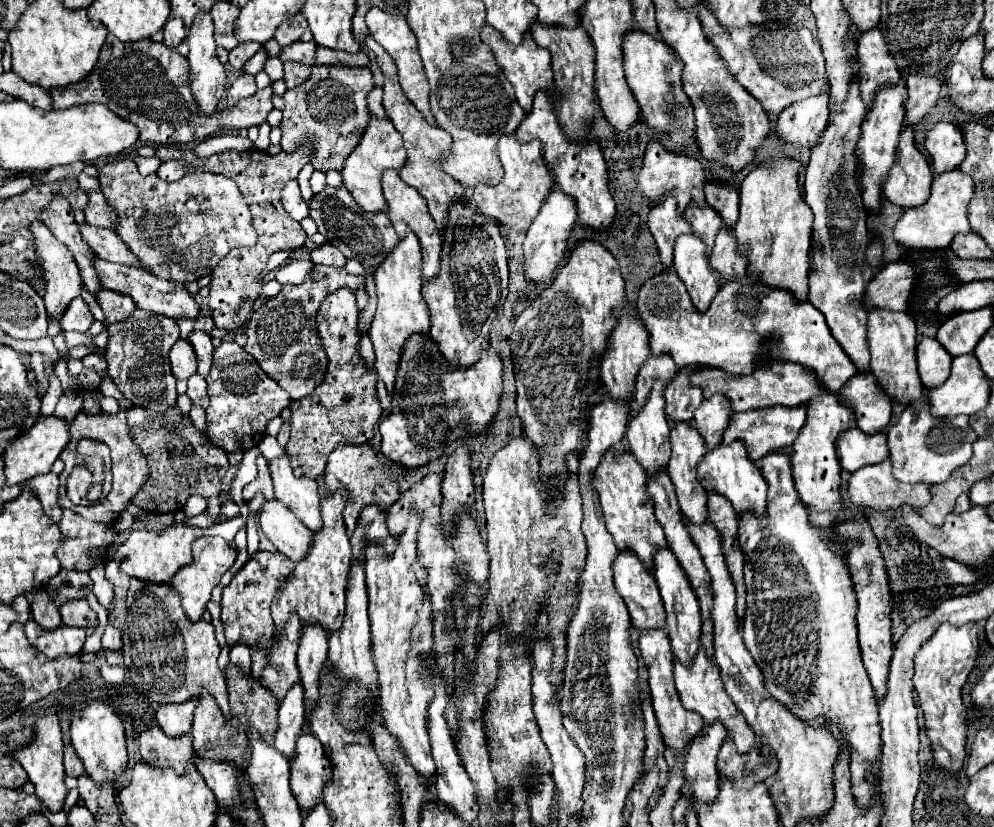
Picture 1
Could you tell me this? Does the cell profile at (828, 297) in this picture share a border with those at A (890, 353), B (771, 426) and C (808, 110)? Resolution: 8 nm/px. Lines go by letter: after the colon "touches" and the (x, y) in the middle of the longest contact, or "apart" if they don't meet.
A: touches (865, 340)
B: apart
C: touches (825, 126)

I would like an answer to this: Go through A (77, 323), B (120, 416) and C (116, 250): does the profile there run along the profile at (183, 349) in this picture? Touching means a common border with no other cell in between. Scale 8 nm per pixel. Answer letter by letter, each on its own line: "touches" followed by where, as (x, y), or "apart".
A: apart
B: apart
C: apart

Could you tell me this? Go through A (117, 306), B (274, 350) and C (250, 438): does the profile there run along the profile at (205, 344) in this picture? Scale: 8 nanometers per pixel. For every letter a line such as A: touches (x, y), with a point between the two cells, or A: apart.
A: apart
B: apart
C: touches (211, 363)

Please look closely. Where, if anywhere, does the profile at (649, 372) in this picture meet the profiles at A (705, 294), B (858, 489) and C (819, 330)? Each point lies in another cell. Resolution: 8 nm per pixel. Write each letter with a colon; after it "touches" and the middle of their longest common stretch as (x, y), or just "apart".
A: apart
B: apart
C: touches (669, 354)

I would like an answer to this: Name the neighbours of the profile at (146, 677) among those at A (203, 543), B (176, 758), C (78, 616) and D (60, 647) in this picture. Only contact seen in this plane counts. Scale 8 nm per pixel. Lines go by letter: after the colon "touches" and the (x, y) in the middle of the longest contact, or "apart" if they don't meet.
A: touches (182, 604)
B: touches (171, 735)
C: apart
D: apart

